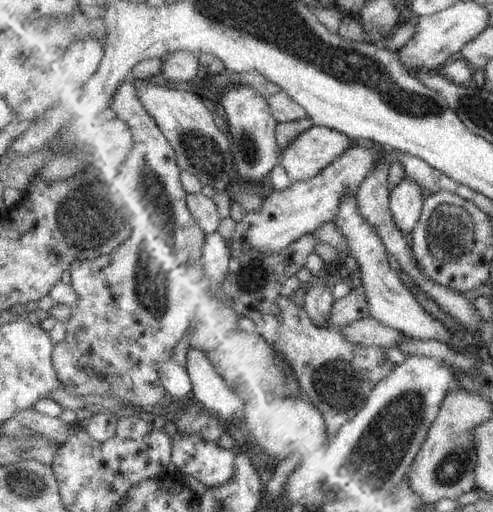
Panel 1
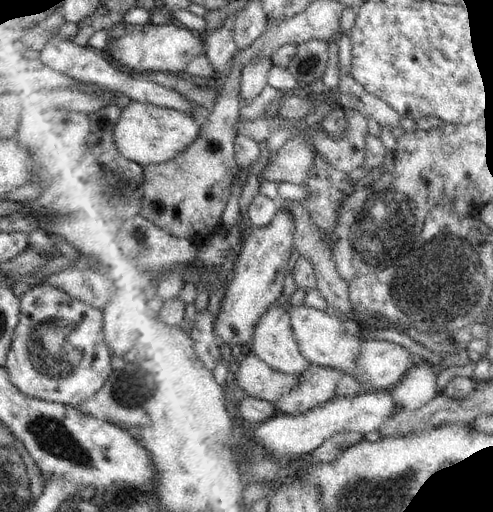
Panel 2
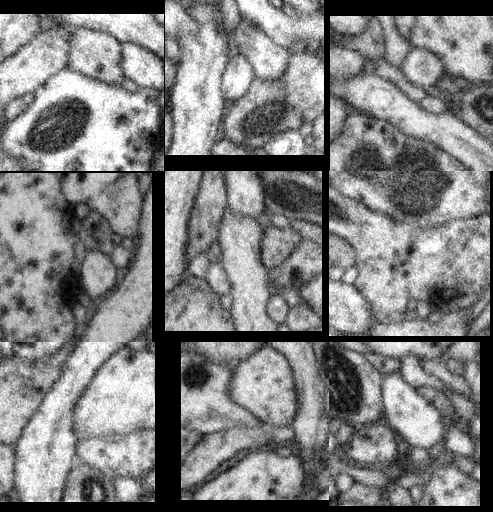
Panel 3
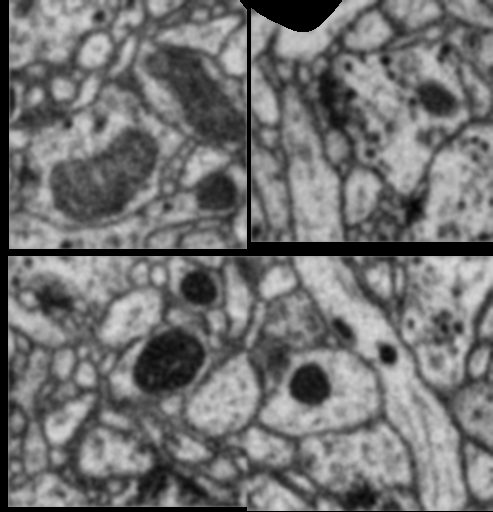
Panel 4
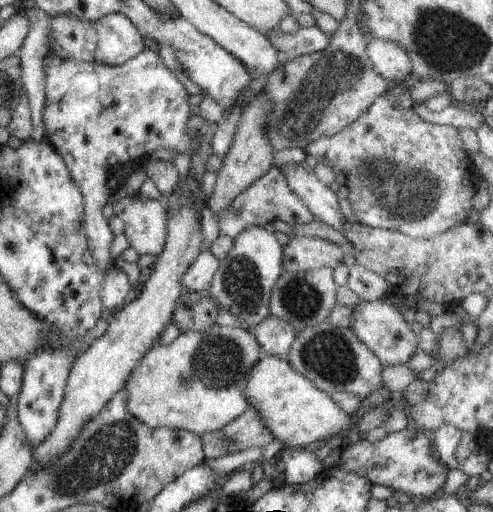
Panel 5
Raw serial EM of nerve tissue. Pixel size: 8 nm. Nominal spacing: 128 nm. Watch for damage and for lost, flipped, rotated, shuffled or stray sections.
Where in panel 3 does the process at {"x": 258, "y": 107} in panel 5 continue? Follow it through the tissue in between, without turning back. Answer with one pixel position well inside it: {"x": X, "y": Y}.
{"x": 205, "y": 221}

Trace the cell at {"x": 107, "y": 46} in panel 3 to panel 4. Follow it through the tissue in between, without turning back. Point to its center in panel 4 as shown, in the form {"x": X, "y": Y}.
{"x": 410, "y": 9}

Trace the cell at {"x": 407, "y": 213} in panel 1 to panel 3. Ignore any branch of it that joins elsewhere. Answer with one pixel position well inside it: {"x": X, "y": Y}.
{"x": 98, "y": 275}

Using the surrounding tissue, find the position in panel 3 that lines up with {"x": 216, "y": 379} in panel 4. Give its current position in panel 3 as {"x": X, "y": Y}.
{"x": 299, "y": 371}

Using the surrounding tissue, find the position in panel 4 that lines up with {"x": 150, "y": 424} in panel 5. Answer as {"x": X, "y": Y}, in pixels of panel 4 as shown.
{"x": 341, "y": 423}

